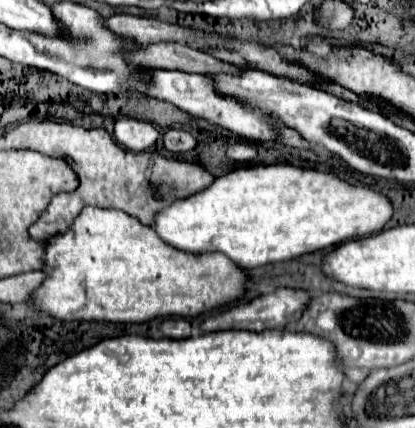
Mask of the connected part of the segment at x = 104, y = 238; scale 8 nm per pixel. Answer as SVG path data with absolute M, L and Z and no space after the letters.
M84 208L64 234L50 238L46 250L48 280L34 292L32 304L36 310L48 312L62 320L106 320L106 322L146 322L154 318L196 318L204 312L216 310L224 304L240 300L246 292L250 276L222 252L206 252L206 256L192 256L166 244L156 236L152 226L126 216L122 210Z

